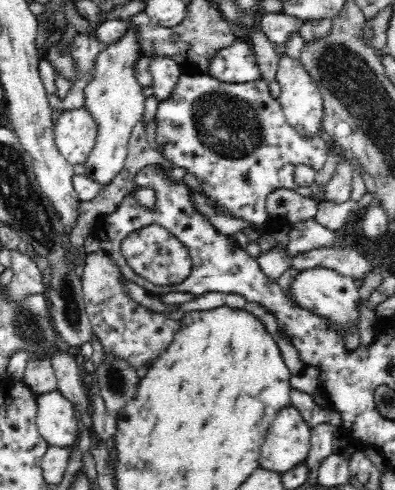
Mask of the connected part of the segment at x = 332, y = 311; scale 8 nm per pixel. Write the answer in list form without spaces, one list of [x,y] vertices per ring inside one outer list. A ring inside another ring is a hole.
[[[328,267],[301,270],[291,284],[291,293],[298,305],[322,317],[322,320],[330,324],[340,337],[346,336],[346,330],[350,330],[350,326],[358,324],[358,318],[360,318],[358,304],[363,300],[361,291],[356,288],[355,279],[352,277],[341,275],[338,271]]]

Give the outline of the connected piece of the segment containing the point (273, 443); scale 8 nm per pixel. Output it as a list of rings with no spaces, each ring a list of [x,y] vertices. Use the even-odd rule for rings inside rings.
[[[295,407],[280,410],[266,434],[259,467],[282,474],[303,465],[311,447],[312,432]]]

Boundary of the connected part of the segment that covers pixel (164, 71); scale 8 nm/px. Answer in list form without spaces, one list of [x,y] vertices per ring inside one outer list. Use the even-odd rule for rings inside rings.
[[[156,57],[150,62],[151,81],[158,101],[166,101],[173,96],[181,67],[169,57]]]

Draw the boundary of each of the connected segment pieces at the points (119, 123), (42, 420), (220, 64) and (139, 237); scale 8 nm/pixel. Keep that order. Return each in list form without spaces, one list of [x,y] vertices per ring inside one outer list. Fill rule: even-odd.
[[[130,26],[129,31],[117,43],[109,44],[106,50],[98,54],[94,77],[84,89],[83,106],[94,121],[95,138],[94,146],[83,165],[86,168],[85,174],[102,186],[109,185],[124,168],[132,128],[144,112],[144,86],[136,80],[133,70],[133,65],[142,56],[142,50],[136,41],[136,29]]]
[[[59,391],[38,395],[37,404],[37,428],[49,446],[76,446],[82,423],[74,404]]]
[[[236,40],[211,56],[208,75],[220,82],[250,82],[261,78],[261,72],[251,45],[247,40]]]
[[[150,225],[126,236],[121,244],[122,254],[128,261],[128,266],[144,278],[160,287],[170,284],[180,284],[190,276],[192,261],[188,249],[170,231],[158,226]]]

